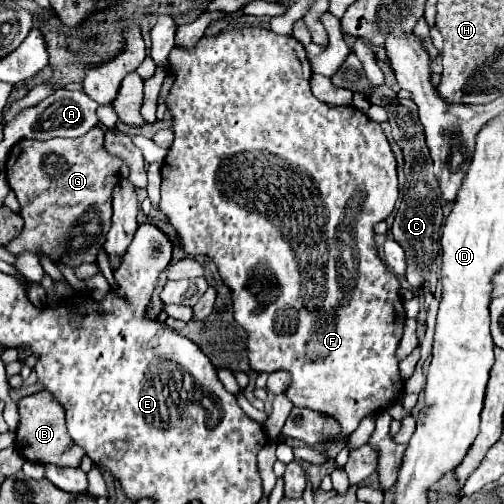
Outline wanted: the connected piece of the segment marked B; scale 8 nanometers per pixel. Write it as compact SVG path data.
M49 391L23 397L19 401L19 429L15 431L15 449L31 463L53 463L59 467L79 467L85 451L73 443L65 427L65 409Z

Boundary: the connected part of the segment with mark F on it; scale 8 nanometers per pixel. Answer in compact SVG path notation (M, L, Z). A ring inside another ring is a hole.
M253 27L253 29L243 29L243 31L233 31L233 33L221 33L217 37L203 37L201 43L195 47L195 49L179 49L175 47L173 49L173 55L169 57L171 59L171 71L175 73L175 87L171 91L171 97L169 97L169 111L173 115L173 133L175 133L175 141L163 161L163 183L161 183L161 211L167 215L169 223L173 225L175 229L175 235L177 235L177 241L179 241L179 247L183 249L183 253L191 255L191 257L209 257L211 261L215 261L217 265L217 271L219 271L219 277L221 281L229 287L231 291L231 299L233 299L233 317L235 321L245 329L247 333L247 357L249 357L249 367L257 373L273 373L273 371L287 371L291 373L291 379L289 379L289 385L285 389L285 395L289 397L289 401L295 405L295 407L307 407L311 411L317 411L325 417L333 417L337 423L339 423L339 433L335 437L329 437L325 443L329 441L339 441L339 439L347 439L361 423L361 419L369 417L369 415L379 415L381 411L385 411L387 407L391 407L391 403L395 405L395 401L399 399L405 383L401 379L401 373L399 373L399 359L395 355L397 351L397 345L403 337L403 327L405 327L405 309L403 309L403 301L399 297L399 281L397 277L387 271L385 263L379 259L377 251L375 251L375 231L373 231L373 225L383 221L393 209L395 209L395 203L397 203L397 197L399 197L399 181L397 181L397 161L395 161L395 155L391 151L391 145L381 129L379 123L371 121L365 113L361 113L357 107L329 107L325 103L321 103L319 99L313 97L311 89L309 89L309 79L313 75L311 71L311 65L307 63L307 53L303 49L303 45L293 39L293 37L283 37L283 35L275 35L273 31L269 29L259 29L259 27Z

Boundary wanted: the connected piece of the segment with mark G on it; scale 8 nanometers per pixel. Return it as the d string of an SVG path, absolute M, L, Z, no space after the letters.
M95 127L81 139L49 139L49 141L35 141L23 139L11 147L7 157L7 183L15 191L21 217L25 221L23 233L7 245L11 253L35 253L37 257L45 255L55 265L63 263L75 269L81 263L97 263L97 255L105 243L105 235L111 229L111 201L113 201L113 187L119 183L119 165L121 159L117 155L107 153L105 145L105 131Z

